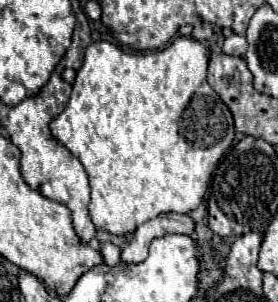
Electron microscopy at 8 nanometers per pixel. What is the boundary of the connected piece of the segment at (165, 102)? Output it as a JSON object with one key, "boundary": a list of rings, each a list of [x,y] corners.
{"boundary":[[[178,37],[174,39],[166,49],[160,51],[148,51],[148,53],[126,53],[120,47],[108,43],[108,41],[96,41],[86,49],[84,63],[80,71],[76,73],[76,81],[72,85],[72,95],[64,111],[50,123],[50,131],[56,137],[56,141],[66,147],[82,165],[90,181],[92,189],[92,201],[90,201],[90,215],[98,231],[106,231],[112,235],[126,235],[134,233],[138,225],[142,225],[148,219],[154,219],[162,213],[190,213],[194,211],[208,191],[213,170],[218,166],[232,141],[234,141],[234,123],[228,107],[218,99],[218,95],[212,91],[212,87],[206,81],[206,67],[208,67],[208,51],[206,47],[192,39],[192,37]]]}

